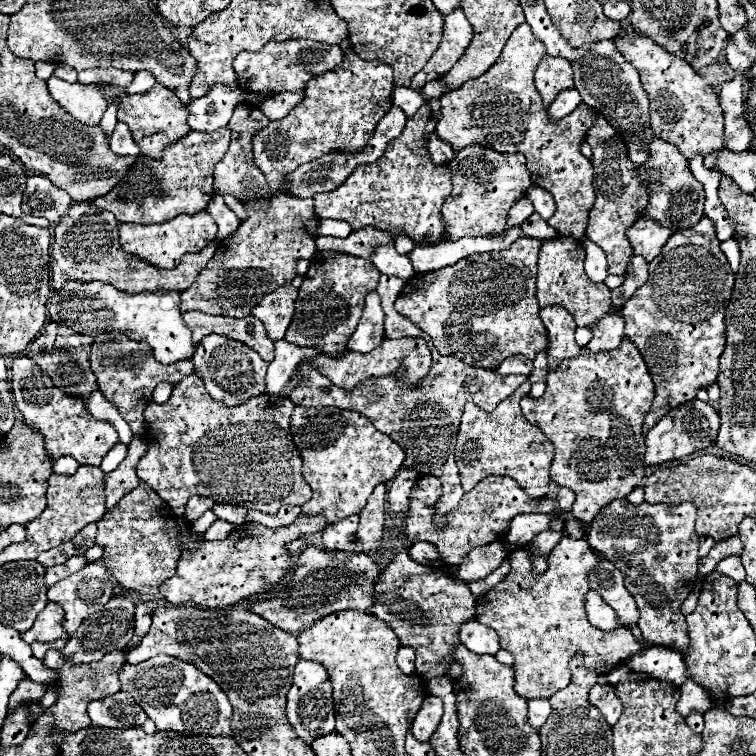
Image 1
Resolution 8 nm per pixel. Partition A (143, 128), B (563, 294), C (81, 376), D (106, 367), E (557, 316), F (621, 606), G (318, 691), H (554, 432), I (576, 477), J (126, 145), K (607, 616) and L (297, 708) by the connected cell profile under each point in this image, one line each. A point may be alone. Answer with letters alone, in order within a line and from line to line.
A
B
C
D
E
F
G L
H I
J
K

